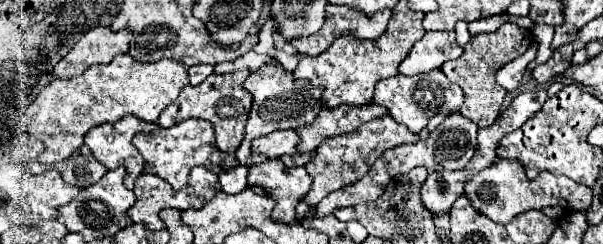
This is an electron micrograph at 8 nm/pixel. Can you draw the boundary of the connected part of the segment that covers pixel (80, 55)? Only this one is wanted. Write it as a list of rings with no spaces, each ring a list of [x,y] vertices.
[[[94,28],[82,36],[82,40],[54,66],[54,72],[62,80],[80,76],[92,64],[110,64],[114,56],[128,52],[130,32],[112,32],[108,28]]]

